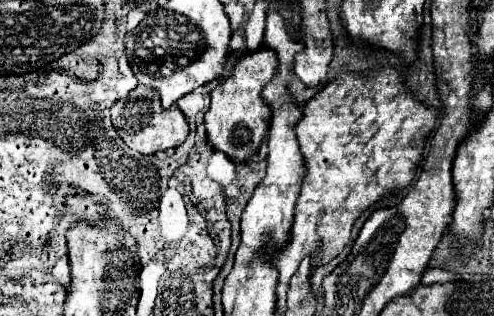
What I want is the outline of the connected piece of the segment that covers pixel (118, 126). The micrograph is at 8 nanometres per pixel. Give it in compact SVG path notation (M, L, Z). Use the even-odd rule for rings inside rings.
M143 84L133 88L127 98L121 98L111 106L111 120L113 120L117 134L123 138L123 142L131 150L137 150L141 154L155 154L159 150L175 148L175 146L183 144L189 134L189 124L187 124L183 112L179 110L179 106L173 104L169 110L165 110L161 106L159 92L155 92L155 88L147 88Z

